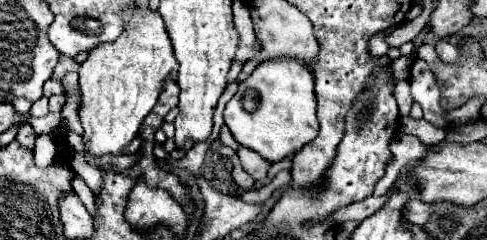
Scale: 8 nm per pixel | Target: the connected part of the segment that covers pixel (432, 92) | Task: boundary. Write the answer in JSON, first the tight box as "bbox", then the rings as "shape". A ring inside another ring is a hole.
{"bbox":[410,58,448,128],"shape":[[[416,58],[410,68],[410,86],[412,98],[424,110],[424,120],[438,128],[446,128],[448,112],[440,106],[440,86],[430,70],[424,72],[424,62]]]}

